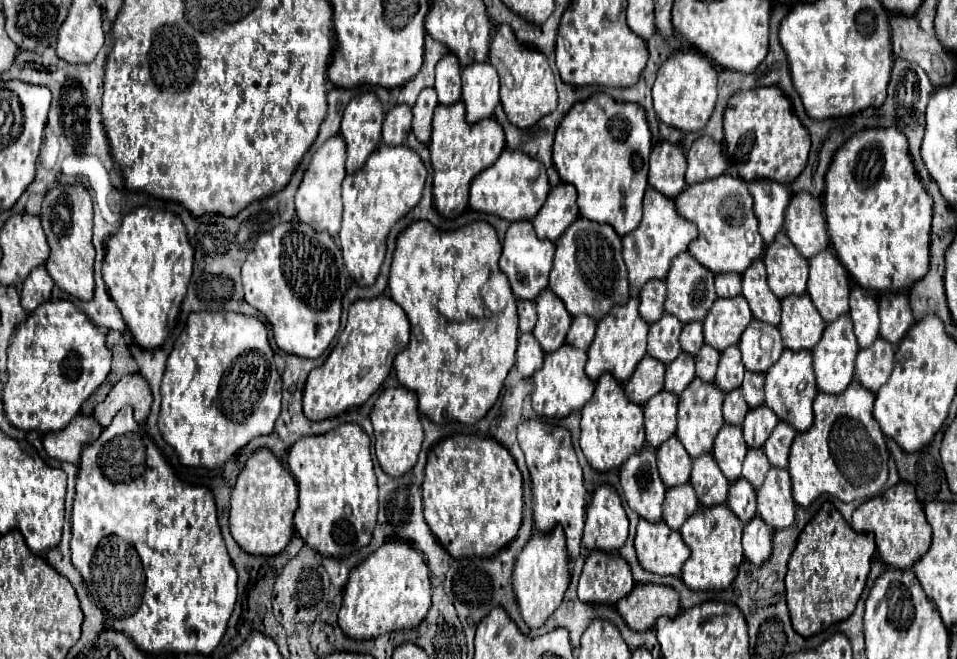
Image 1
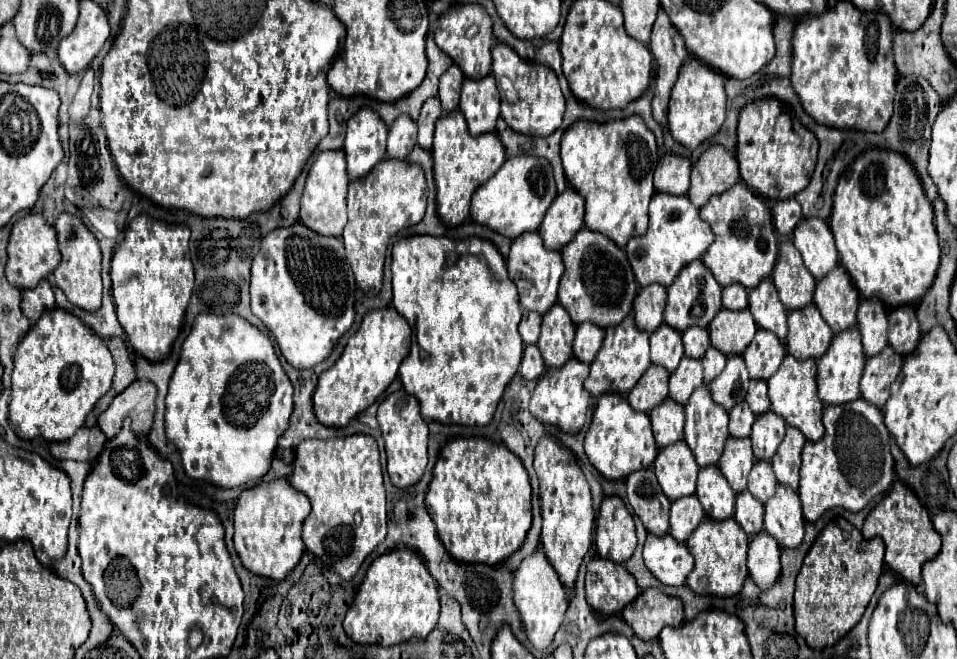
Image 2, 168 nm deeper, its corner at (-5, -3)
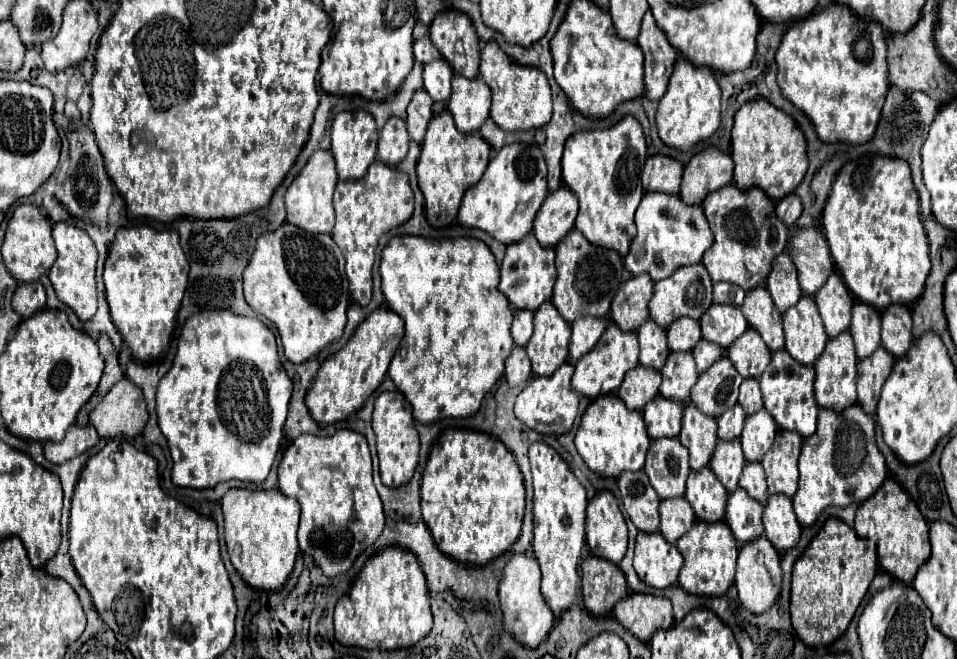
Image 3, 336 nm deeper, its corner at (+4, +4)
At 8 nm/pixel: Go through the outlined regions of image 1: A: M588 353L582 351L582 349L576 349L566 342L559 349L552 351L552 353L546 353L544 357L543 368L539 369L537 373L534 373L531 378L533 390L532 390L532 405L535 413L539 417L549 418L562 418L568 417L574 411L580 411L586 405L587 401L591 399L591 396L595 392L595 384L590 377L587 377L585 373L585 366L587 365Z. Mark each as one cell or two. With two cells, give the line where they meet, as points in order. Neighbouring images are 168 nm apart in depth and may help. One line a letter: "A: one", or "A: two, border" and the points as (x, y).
A: one

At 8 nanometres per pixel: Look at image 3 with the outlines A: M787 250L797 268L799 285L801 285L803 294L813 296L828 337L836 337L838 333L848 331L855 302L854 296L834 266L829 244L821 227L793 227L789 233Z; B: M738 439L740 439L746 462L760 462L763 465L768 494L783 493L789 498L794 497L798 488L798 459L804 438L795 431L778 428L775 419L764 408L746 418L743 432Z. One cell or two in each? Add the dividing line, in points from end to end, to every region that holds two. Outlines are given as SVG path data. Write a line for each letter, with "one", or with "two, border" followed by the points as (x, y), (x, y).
A: two, border (835, 270), (824, 280), (813, 295)
B: two, border (778, 428), (770, 446), (760, 458), (760, 461)

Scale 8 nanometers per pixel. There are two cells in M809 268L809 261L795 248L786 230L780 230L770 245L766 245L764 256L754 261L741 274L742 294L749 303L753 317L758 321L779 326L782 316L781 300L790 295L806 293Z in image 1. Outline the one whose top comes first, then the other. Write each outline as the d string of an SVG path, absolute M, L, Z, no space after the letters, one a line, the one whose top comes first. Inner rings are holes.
M780 230L770 245L766 245L762 259L766 265L768 285L779 300L806 293L809 261L795 248L786 230Z
M762 258L754 261L746 272L741 274L742 294L749 303L751 314L758 321L779 326L782 316L781 300L768 285L767 270Z

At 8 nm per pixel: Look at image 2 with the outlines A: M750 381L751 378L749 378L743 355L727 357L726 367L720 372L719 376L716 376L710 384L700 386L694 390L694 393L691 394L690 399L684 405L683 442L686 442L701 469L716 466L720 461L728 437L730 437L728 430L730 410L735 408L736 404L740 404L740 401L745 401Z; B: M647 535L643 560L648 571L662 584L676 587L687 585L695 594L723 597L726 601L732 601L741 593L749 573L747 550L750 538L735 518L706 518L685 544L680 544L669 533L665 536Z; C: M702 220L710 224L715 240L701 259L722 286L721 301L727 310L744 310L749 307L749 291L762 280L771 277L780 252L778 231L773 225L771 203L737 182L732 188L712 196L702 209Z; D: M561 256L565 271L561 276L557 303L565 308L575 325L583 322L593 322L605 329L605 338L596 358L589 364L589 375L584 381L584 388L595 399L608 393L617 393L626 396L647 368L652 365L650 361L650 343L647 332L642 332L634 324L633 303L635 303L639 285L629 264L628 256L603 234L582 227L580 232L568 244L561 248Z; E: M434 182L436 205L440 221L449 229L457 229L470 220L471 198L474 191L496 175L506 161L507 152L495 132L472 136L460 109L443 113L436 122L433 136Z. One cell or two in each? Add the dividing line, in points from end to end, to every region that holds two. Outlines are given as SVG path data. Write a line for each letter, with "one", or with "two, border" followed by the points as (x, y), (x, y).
A: two, border (707, 385), (710, 396), (728, 413)
B: two, border (685, 544), (694, 560), (694, 565), (687, 574), (685, 584)
C: two, border (722, 287), (738, 283), (749, 290)
D: two, border (632, 313), (628, 313), (616, 325), (605, 329)
E: one

